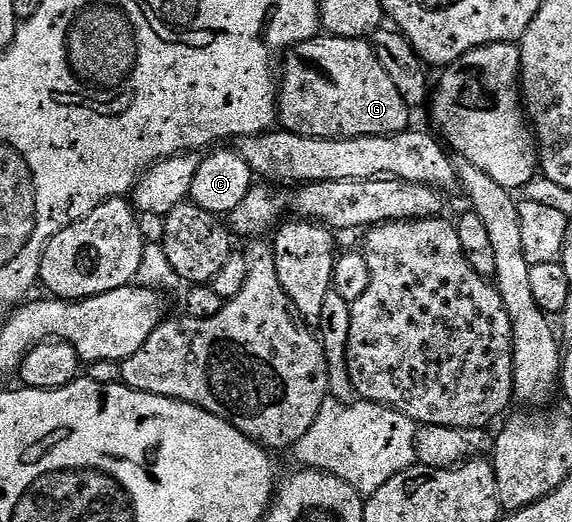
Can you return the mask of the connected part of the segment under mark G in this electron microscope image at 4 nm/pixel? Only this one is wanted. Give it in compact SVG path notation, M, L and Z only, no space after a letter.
M316 34L312 39L297 44L283 60L284 72L282 68L278 76L278 120L287 131L333 138L395 136L398 132L409 131L410 109L367 39Z

